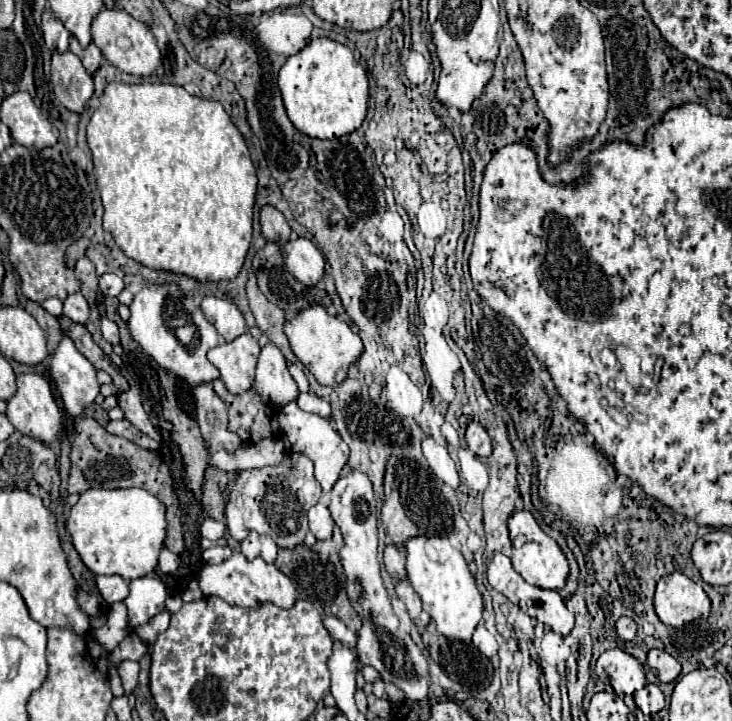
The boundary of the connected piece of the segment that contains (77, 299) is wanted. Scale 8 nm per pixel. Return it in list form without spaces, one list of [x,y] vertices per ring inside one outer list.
[[[73,293],[63,303],[63,315],[67,315],[75,323],[85,323],[89,315],[89,305],[81,293]]]

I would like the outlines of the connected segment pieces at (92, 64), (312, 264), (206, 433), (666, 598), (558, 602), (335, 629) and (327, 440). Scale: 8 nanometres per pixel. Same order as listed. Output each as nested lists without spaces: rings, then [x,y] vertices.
[[[71,37],[69,51],[73,51],[75,55],[79,55],[79,59],[81,59],[81,63],[83,63],[83,67],[85,67],[91,75],[99,69],[103,53],[101,53],[101,49],[99,49],[95,43],[89,43],[89,47],[81,47],[81,45],[79,45],[79,41],[77,41],[75,37]]]
[[[305,237],[291,239],[283,245],[285,267],[299,279],[303,285],[315,285],[323,277],[325,259],[313,241]]]
[[[201,383],[193,389],[197,423],[201,427],[201,435],[207,443],[209,453],[219,449],[235,449],[241,447],[241,439],[227,431],[227,407],[221,397],[213,391],[211,383]]]
[[[683,573],[661,577],[655,589],[655,613],[661,623],[675,629],[695,619],[707,619],[711,601],[705,591]]]
[[[497,553],[497,555],[489,561],[489,565],[487,565],[487,581],[489,581],[489,585],[491,585],[495,591],[503,593],[511,603],[519,605],[523,611],[527,611],[527,615],[539,619],[541,623],[545,623],[547,627],[551,627],[555,633],[559,633],[559,635],[563,635],[563,637],[571,633],[571,629],[573,629],[573,615],[567,611],[565,601],[561,599],[561,595],[559,595],[557,591],[547,591],[547,589],[531,587],[529,583],[525,583],[523,577],[513,569],[511,559],[505,557],[503,553]]]
[[[323,615],[321,619],[323,619],[323,625],[325,625],[325,629],[331,633],[333,639],[339,639],[339,641],[347,643],[347,647],[353,647],[353,645],[355,645],[357,635],[355,635],[353,631],[349,631],[343,621],[333,619],[333,617],[329,617],[329,615]]]
[[[295,401],[281,407],[277,419],[279,419],[279,439],[285,443],[285,449],[305,453],[315,463],[315,479],[321,483],[323,493],[329,493],[339,477],[339,471],[349,459],[347,443],[339,437],[339,433],[331,427],[331,423],[325,417],[315,413],[305,413],[303,409],[299,409]]]

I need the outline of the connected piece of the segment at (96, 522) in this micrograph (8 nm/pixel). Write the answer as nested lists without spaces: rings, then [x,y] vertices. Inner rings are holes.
[[[91,489],[81,493],[77,505],[71,507],[67,529],[71,533],[73,545],[81,555],[83,563],[95,575],[121,575],[123,579],[131,581],[131,579],[145,577],[157,569],[159,553],[165,547],[165,537],[167,537],[165,515],[167,515],[165,505],[145,489],[113,489],[113,491]]]

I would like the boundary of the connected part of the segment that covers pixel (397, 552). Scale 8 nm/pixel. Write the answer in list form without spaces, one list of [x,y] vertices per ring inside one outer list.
[[[387,545],[385,553],[383,553],[383,561],[385,561],[385,569],[393,579],[405,579],[405,551],[403,547],[397,545]]]

